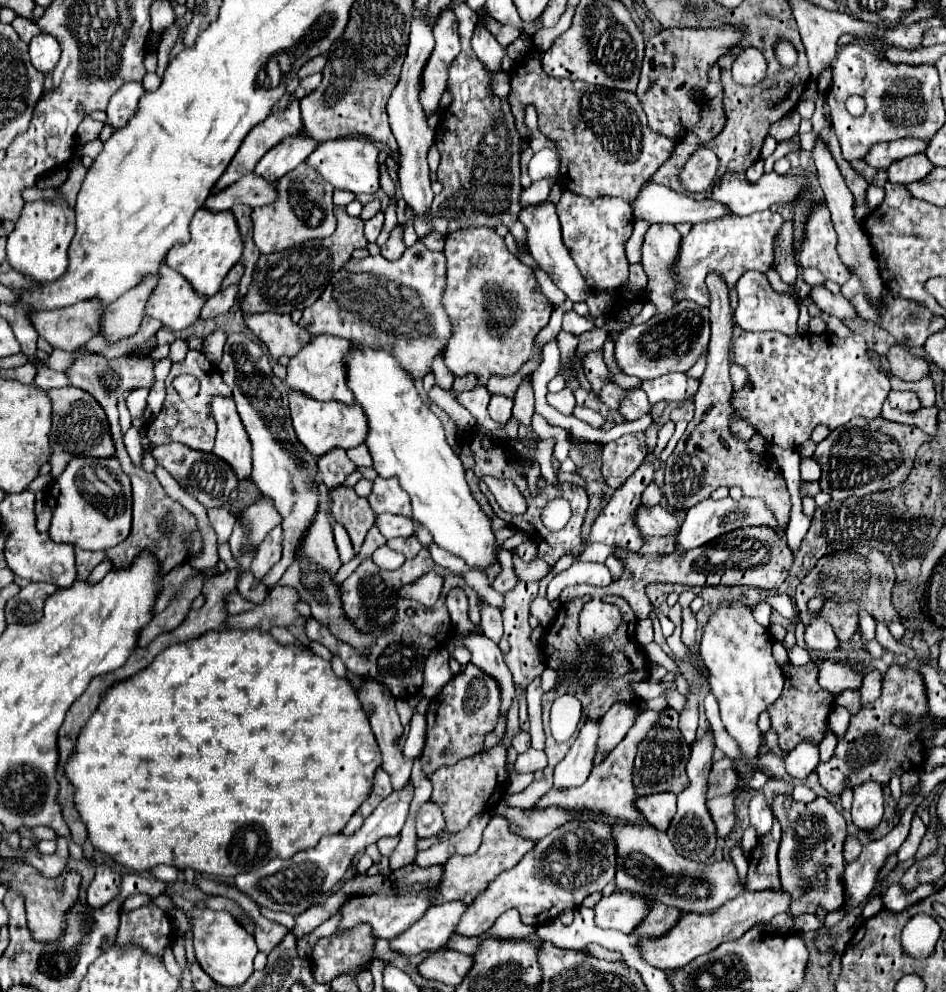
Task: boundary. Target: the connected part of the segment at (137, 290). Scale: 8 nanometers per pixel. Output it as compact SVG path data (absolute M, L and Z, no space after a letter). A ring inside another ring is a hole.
M159 273L151 277L147 275L143 277L143 281L139 281L139 285L135 285L133 289L123 293L117 301L113 301L103 315L101 333L107 335L111 341L133 335L141 325L147 299L155 291L157 283L159 283Z

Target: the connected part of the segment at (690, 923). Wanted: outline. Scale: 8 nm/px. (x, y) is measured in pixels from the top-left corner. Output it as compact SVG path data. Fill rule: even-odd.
M763 889L763 891L745 891L743 895L727 901L721 909L713 913L689 913L679 919L679 925L667 933L667 937L661 937L659 941L641 941L639 951L645 957L647 963L651 963L657 969L675 969L685 967L693 959L713 951L717 945L725 941L733 941L741 937L747 929L755 927L757 923L769 923L779 913L789 913L791 907L791 893L783 889Z

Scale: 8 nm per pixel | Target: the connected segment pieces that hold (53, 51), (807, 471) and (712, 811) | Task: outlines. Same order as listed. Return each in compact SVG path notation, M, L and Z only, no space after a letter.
M41 33L41 35L33 37L29 43L31 63L41 73L51 73L55 69L55 65L59 61L59 53L61 53L61 45L51 35Z
M801 457L801 479L803 481L817 481L819 479L819 465L813 457Z
M733 795L731 797L715 797L711 801L707 801L707 809L709 815L715 823L717 829L717 837L723 839L725 835L731 833L733 825L735 825L735 811L733 811Z

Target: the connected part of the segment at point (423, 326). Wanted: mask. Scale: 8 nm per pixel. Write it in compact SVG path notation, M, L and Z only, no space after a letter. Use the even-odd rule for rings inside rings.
M415 243L413 247L407 247L401 259L387 261L385 257L365 257L361 261L349 259L347 265L335 273L331 279L331 285L323 291L323 295L303 311L303 317L299 321L301 327L305 327L313 335L335 335L349 341L355 341L359 345L371 347L371 349L383 349L391 353L399 363L403 359L403 369L407 369L413 379L423 377L427 371L431 371L431 361L437 353L441 353L447 345L447 337L451 335L451 323L443 307L443 293L447 283L447 259L443 253L429 251L423 243Z

